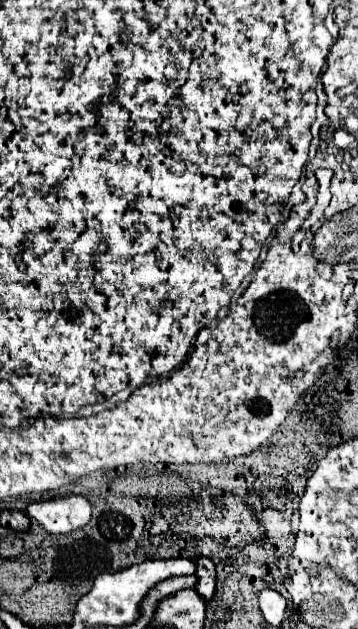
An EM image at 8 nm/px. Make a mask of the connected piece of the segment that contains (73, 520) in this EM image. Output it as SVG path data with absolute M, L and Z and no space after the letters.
M65 496L61 500L27 504L27 514L49 534L69 534L91 520L91 504L83 496Z

